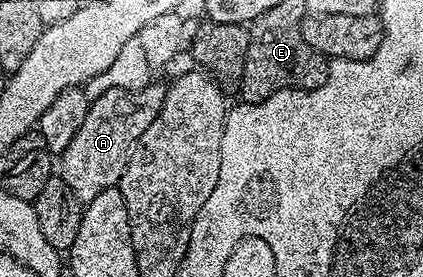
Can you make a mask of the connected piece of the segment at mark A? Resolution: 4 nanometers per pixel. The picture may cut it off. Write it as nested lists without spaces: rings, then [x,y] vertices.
[[[147,84],[140,90],[109,90],[104,96],[93,99],[88,108],[84,124],[72,137],[68,148],[60,155],[60,176],[79,202],[91,202],[104,188],[117,186],[128,168],[130,153],[144,136],[144,128],[156,120],[166,99],[167,87]]]

